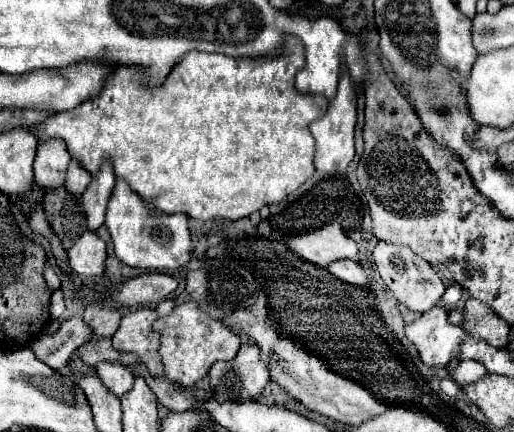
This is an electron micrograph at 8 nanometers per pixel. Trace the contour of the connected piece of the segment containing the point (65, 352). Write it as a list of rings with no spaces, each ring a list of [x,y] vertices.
[[[71,317],[61,323],[61,329],[55,335],[45,333],[33,341],[31,349],[39,361],[47,363],[53,369],[61,369],[65,367],[65,361],[69,361],[71,353],[91,337],[93,329],[81,317]]]

